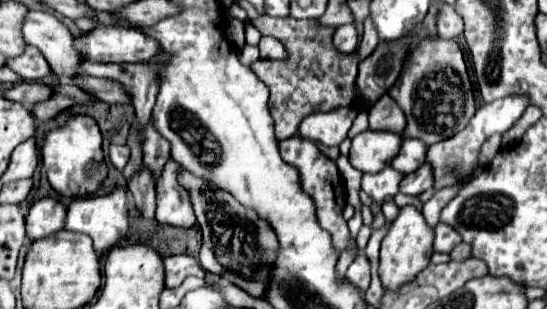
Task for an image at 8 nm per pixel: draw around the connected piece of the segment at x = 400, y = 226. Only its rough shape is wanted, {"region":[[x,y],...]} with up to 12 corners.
{"region":[[400,208],[380,248],[384,288],[430,264],[434,228]]}

